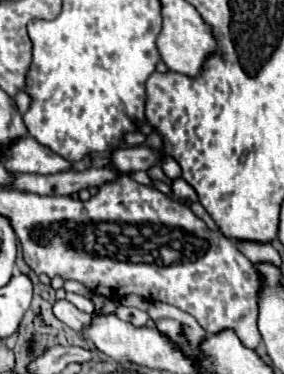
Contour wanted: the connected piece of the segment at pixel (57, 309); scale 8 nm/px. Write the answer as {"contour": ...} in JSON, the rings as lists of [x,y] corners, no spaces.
{"contour":[[[56,300],[52,304],[52,314],[64,322],[66,326],[70,326],[72,330],[82,330],[84,326],[90,324],[90,314],[80,312],[74,304],[70,304],[68,300]]]}

